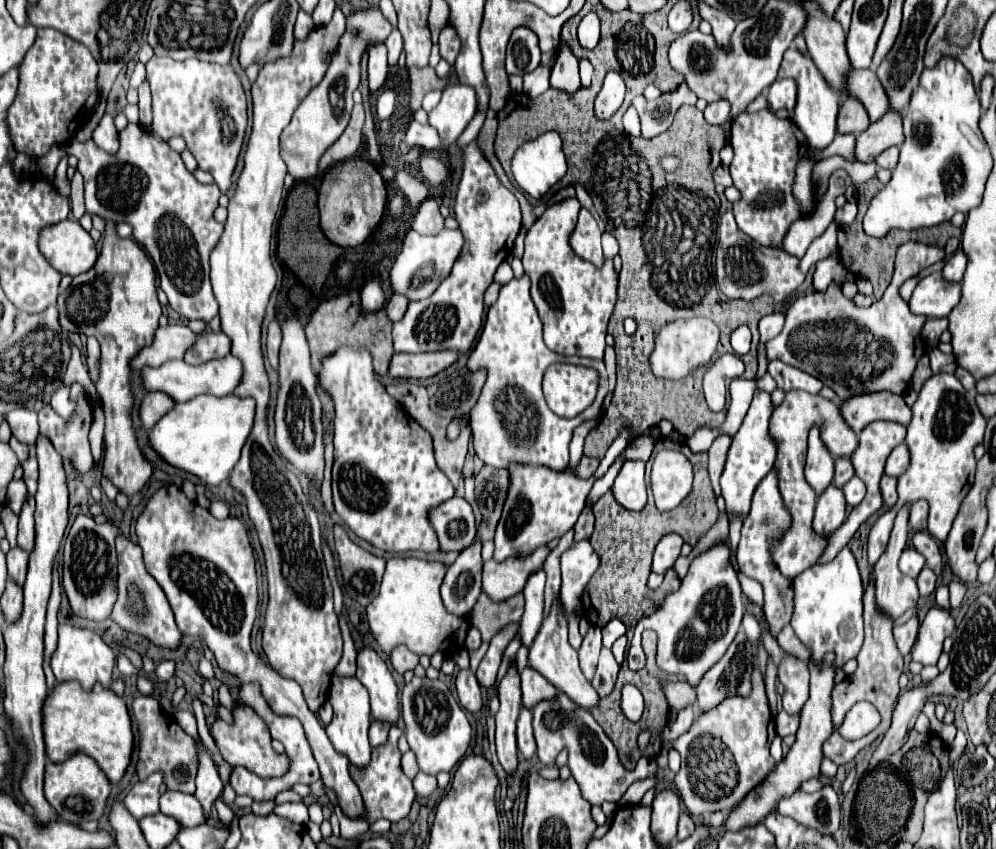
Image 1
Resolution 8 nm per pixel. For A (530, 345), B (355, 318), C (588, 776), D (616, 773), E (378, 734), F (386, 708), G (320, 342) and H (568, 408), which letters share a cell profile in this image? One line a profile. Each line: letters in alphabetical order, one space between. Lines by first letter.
A
B G
C D
E
F
H

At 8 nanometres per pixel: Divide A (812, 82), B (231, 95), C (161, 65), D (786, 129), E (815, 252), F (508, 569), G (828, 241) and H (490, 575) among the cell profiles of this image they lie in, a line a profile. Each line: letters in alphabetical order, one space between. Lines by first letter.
A
B C
D
E G
F H

